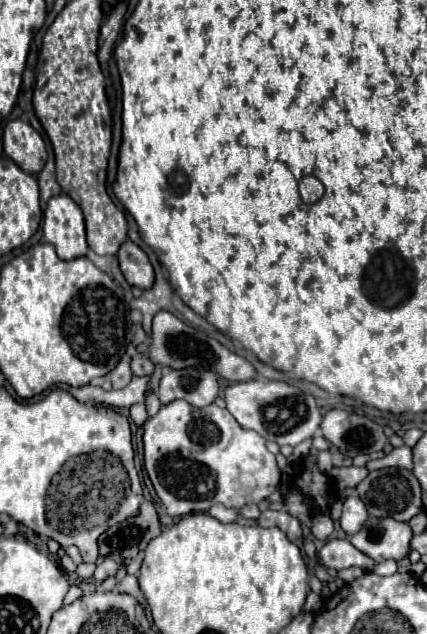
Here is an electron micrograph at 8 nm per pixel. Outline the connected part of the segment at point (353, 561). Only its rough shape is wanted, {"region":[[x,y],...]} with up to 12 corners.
{"region":[[333,539],[319,551],[325,567],[373,571],[375,561],[349,539]]}

